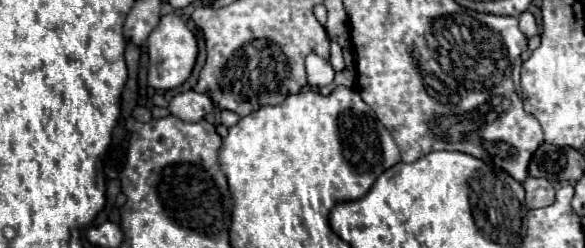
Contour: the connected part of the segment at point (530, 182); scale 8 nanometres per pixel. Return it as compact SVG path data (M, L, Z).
M528 177L528 179L524 181L524 189L526 189L526 207L528 207L528 209L548 207L550 203L554 203L556 189L552 187L552 183L550 183L548 179Z

